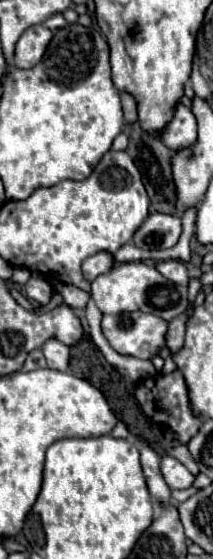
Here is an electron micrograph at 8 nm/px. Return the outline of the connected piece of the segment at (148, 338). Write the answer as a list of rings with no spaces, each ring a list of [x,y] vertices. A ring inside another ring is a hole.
[[[133,311],[123,315],[103,315],[101,329],[117,353],[153,359],[165,345],[167,321],[151,313]]]

